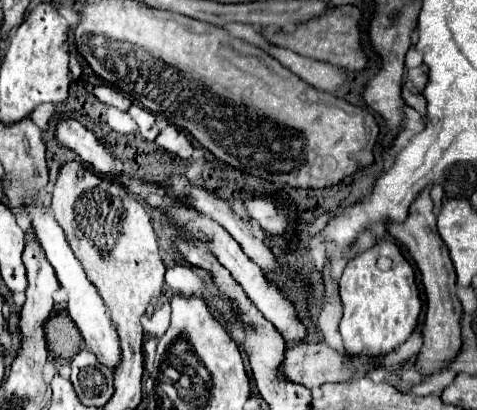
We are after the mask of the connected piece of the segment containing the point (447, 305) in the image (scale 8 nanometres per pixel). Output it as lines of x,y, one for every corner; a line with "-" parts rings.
425,187
411,203
409,215
405,221
395,223
387,221
387,231
407,247
409,255
417,263
425,293
427,293
427,317
425,317
425,327
423,327
423,347
417,359
417,367
421,375
431,375
435,371
441,371
447,363
451,363
457,357
457,351
461,349
461,303
455,293
455,267
453,261
447,253
445,243
437,235
437,225
435,225
435,213
433,213
433,201
429,197
431,187

